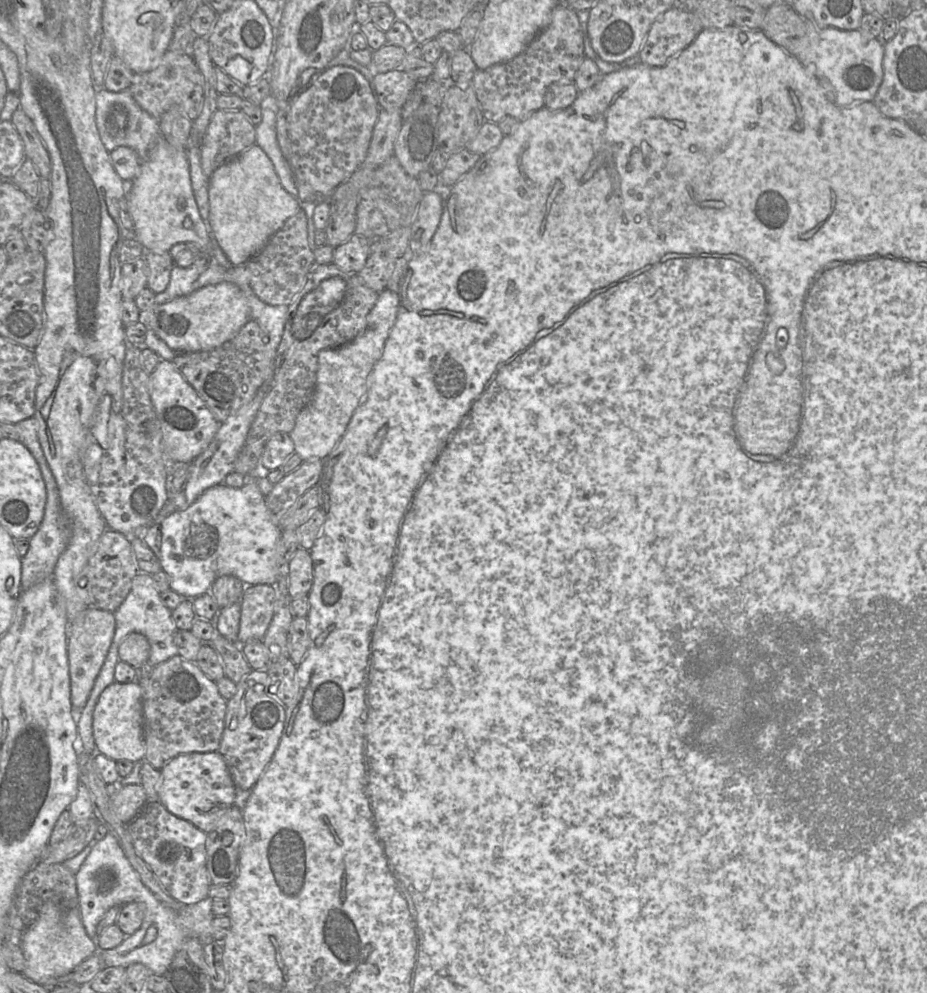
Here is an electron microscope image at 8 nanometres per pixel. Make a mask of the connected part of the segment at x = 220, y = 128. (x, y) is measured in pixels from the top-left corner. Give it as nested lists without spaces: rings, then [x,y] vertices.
[[[217,109],[200,146],[204,175],[209,178],[223,163],[255,144],[255,127],[242,111]]]

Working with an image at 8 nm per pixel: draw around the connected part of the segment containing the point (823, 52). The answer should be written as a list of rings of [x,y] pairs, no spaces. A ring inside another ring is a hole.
[[[805,20],[807,34],[802,40],[802,53],[796,58],[818,79],[825,79],[836,91],[835,104],[844,107],[873,101],[883,80],[884,44],[862,30],[819,29]]]

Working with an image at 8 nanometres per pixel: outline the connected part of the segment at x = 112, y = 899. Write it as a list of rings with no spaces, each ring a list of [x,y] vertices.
[[[109,831],[100,841],[92,841],[80,853],[64,861],[63,864],[75,874],[81,920],[87,934],[97,945],[97,949],[99,940],[97,926],[111,907],[123,906],[131,902],[145,904],[142,924],[145,924],[148,912],[156,908],[157,898],[142,883],[113,832]]]

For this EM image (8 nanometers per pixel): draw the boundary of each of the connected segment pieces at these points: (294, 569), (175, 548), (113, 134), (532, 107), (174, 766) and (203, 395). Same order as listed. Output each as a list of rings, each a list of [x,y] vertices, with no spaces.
[[[299,547],[288,565],[290,598],[308,595],[314,581],[313,561],[310,550]]]
[[[245,476],[245,484],[236,489],[224,483],[205,490],[185,510],[176,510],[164,519],[151,524],[141,536],[144,542],[159,558],[162,570],[170,577],[170,588],[184,599],[194,599],[209,592],[214,581],[224,575],[232,575],[245,585],[270,584],[278,580],[276,546],[282,530],[275,522],[251,476]]]
[[[96,89],[96,126],[105,149],[110,153],[120,146],[127,146],[137,152],[143,160],[161,137],[159,118],[151,116],[135,101],[128,90],[111,92]]]
[[[558,4],[552,10],[550,24],[538,33],[523,52],[510,61],[475,72],[472,86],[485,121],[498,123],[508,116],[525,120],[545,107],[544,96],[552,84],[574,81],[584,57],[583,33],[577,14],[567,5]]]
[[[218,750],[180,754],[168,761],[160,771],[160,802],[169,812],[191,822],[205,833],[216,829],[221,817],[235,804],[237,789]]]
[[[249,320],[240,331],[229,341],[221,346],[198,352],[176,353],[173,363],[184,379],[195,389],[200,398],[205,402],[218,423],[225,421],[230,415],[249,403],[256,395],[258,389],[267,380],[272,379],[273,365],[267,354],[269,338],[255,320]]]

